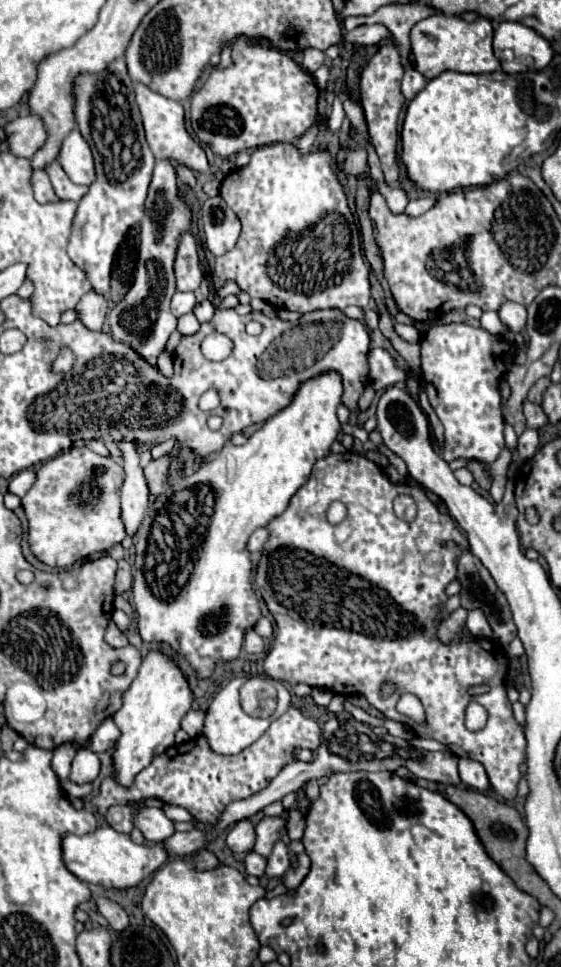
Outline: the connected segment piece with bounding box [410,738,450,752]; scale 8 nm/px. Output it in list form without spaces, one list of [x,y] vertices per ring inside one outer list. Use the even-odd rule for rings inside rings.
[[[412,738],[412,742],[410,744],[414,744],[414,746],[418,746],[418,748],[422,748],[422,750],[446,750],[446,752],[450,752],[450,748],[446,748],[444,744],[440,744],[440,742],[436,742],[436,740],[424,740],[424,738]]]

